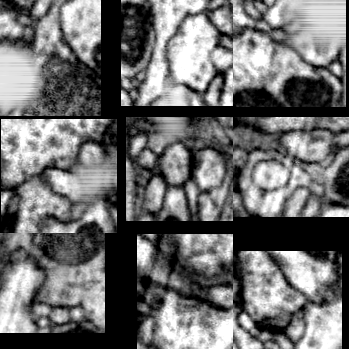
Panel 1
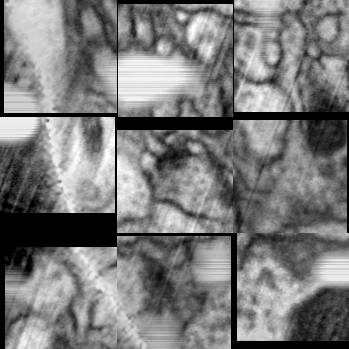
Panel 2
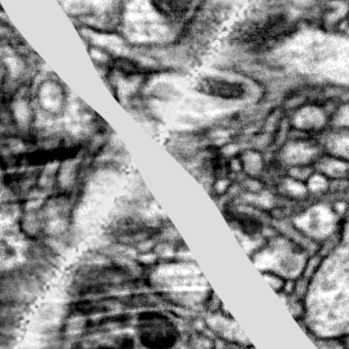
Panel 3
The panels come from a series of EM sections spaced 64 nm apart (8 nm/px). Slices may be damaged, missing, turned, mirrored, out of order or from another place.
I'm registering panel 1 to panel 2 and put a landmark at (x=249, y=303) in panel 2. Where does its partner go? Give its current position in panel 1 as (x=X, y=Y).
(x=46, y=129)

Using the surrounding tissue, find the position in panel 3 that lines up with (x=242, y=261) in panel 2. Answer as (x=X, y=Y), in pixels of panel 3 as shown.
(x=26, y=233)

